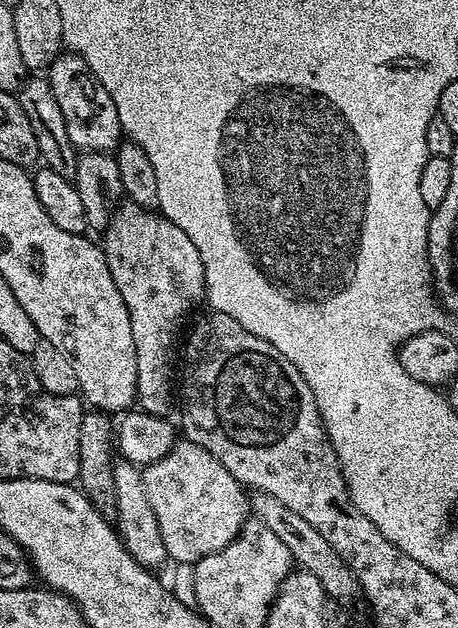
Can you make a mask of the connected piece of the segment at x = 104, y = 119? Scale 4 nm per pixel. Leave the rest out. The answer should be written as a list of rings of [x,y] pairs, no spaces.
[[[64,50],[50,63],[48,79],[52,94],[56,94],[56,103],[64,113],[68,138],[72,138],[74,147],[82,152],[113,153],[124,139],[120,114],[116,114],[116,102],[112,102],[112,94],[100,86],[88,62],[84,62],[78,53]]]

